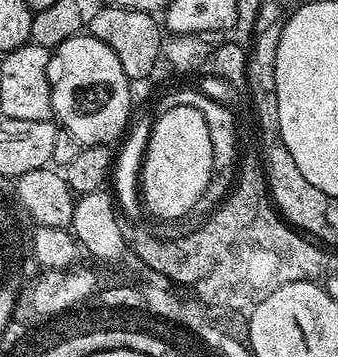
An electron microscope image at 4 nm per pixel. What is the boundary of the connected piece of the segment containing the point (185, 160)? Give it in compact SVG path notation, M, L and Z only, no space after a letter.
M170 106L156 115L145 150L144 165L139 175L143 206L157 218L181 218L192 211L211 180L211 136L207 136L207 120L195 108Z

